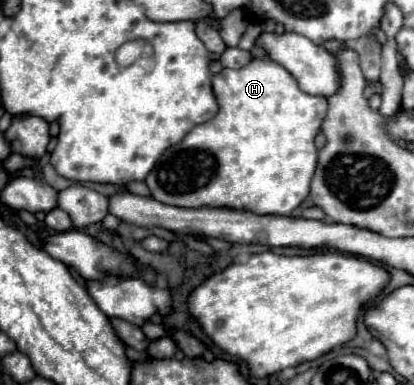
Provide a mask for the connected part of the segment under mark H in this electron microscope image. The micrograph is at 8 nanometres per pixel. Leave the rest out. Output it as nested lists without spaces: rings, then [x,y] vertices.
[[[253,59],[243,69],[223,69],[213,75],[213,93],[219,111],[213,119],[195,125],[183,141],[167,149],[155,169],[145,177],[151,197],[177,207],[233,207],[259,215],[291,215],[309,195],[309,183],[317,165],[315,135],[327,113],[327,99],[299,89],[295,77],[275,61]]]

